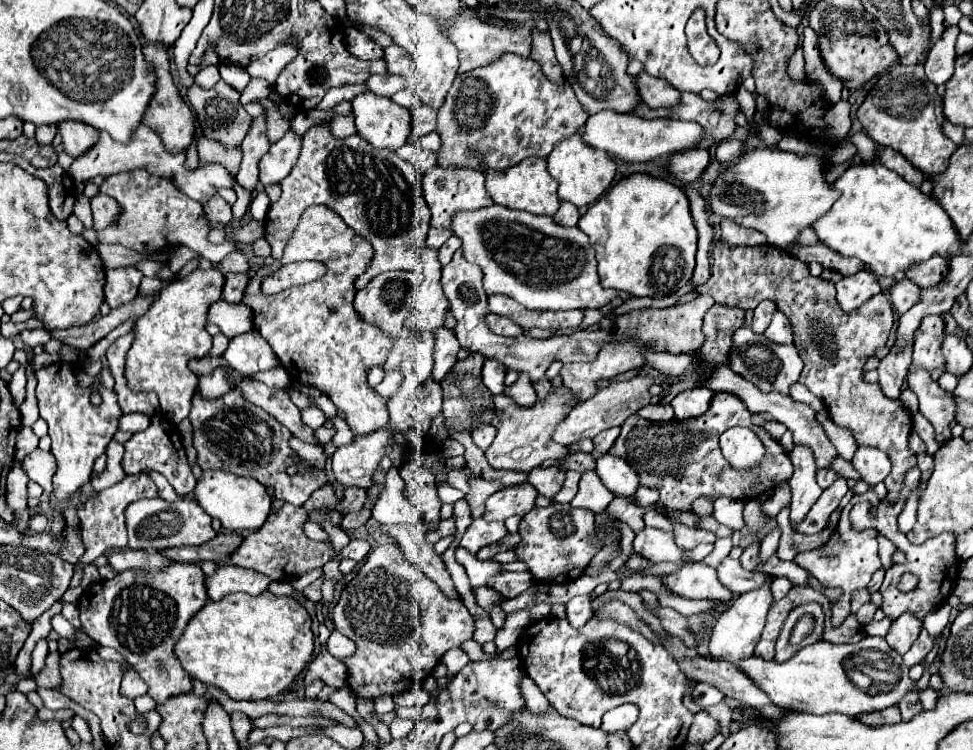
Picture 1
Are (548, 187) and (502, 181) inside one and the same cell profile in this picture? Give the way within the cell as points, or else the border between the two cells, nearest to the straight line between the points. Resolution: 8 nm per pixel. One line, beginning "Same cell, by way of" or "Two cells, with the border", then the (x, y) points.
Same cell, by way of (530, 190)

